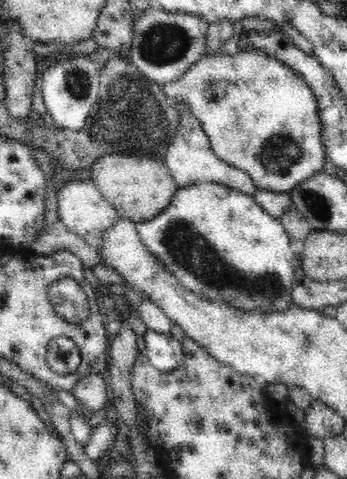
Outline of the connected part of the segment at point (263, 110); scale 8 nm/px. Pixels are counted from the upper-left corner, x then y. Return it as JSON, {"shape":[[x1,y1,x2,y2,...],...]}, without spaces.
{"shape":[[260,49,242,50,242,52,235,55,223,53,203,54,202,58,191,65,185,73,179,75,177,80,171,82,171,84,165,84,165,96,173,103,177,103,179,107,187,109,194,118,197,118,205,134,208,136,217,158,232,165,233,169,239,168,242,172,247,173,258,190,287,193,295,190,300,184,307,183,313,176,325,172,323,159,326,157,326,154,321,142,321,122,319,122,319,103,317,103,316,94,313,93,312,88,306,85,305,78,301,77,301,74]]}

